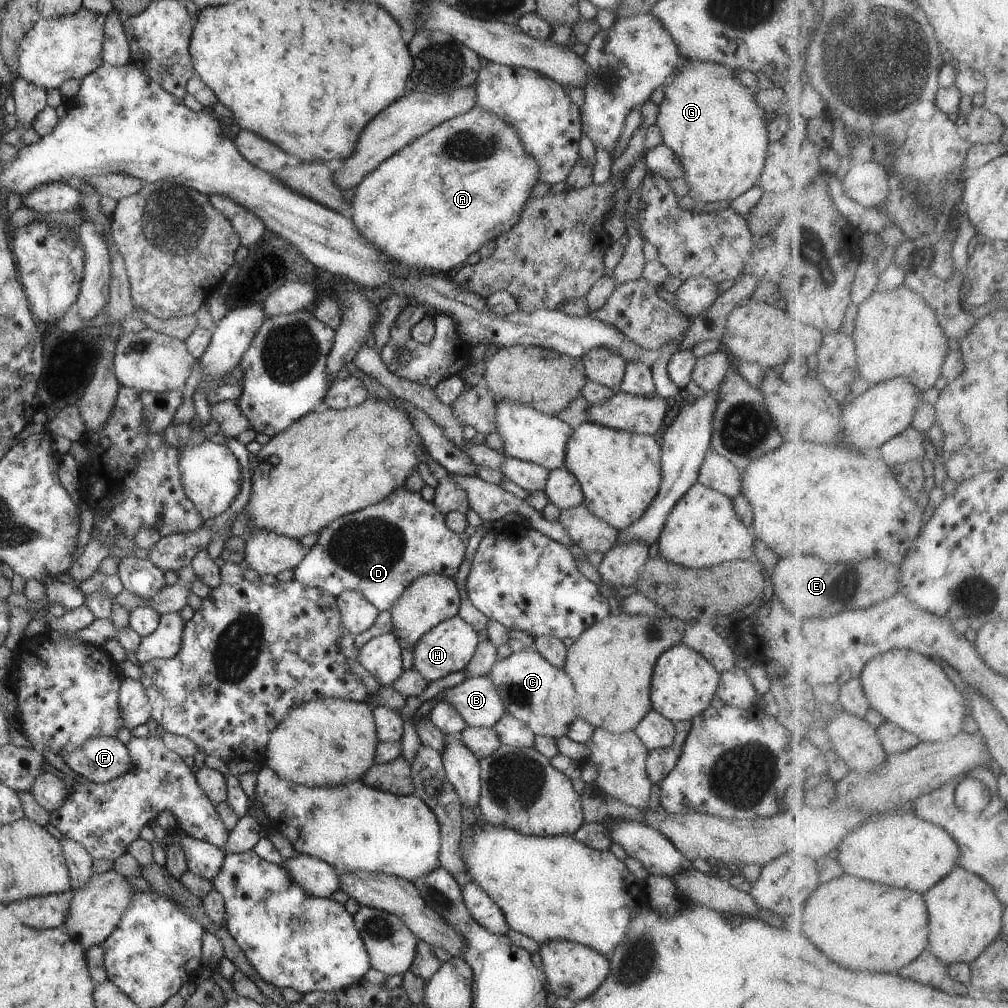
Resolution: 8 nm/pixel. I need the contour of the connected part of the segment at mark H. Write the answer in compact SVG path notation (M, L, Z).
M458 615L444 620L435 625L429 632L426 632L412 648L414 654L412 669L417 671L430 684L452 673L464 670L475 654L479 643L476 630Z

